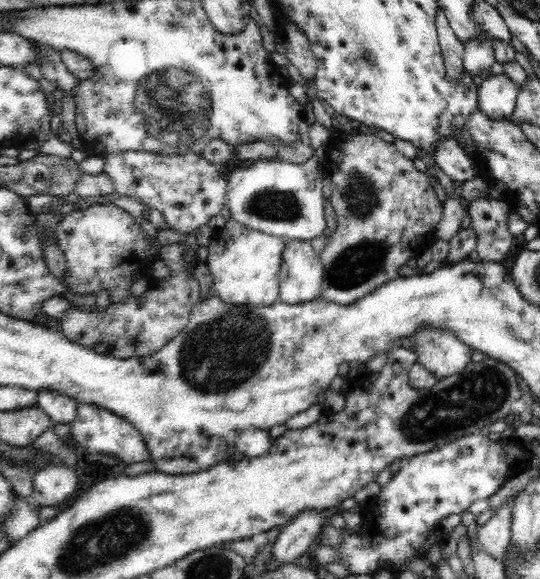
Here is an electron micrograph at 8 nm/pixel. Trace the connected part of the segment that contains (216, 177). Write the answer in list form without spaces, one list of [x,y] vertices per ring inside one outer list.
[[[127,151],[105,157],[103,172],[117,183],[117,193],[139,197],[145,205],[159,209],[169,223],[169,229],[181,233],[193,232],[207,224],[207,219],[220,213],[225,206],[227,182],[217,169],[197,171],[195,163],[201,157],[193,152],[181,156],[165,156],[163,153]]]

